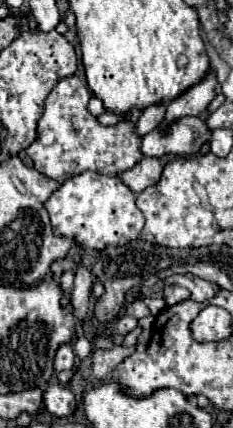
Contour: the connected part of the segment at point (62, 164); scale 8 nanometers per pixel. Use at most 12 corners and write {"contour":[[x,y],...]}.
{"contour":[[77,75],[45,101],[35,169],[59,183],[143,159],[133,123],[99,125]]}

